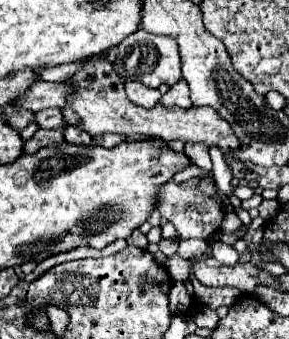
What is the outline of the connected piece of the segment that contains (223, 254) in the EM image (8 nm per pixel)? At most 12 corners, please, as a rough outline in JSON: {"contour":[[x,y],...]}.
{"contour":[[221,241],[211,247],[211,257],[223,265],[235,265],[239,259],[231,245]]}

